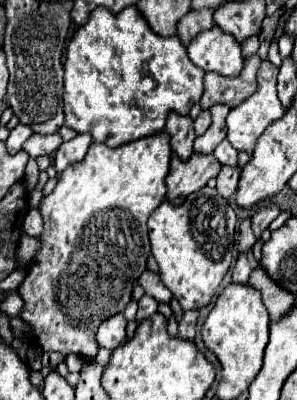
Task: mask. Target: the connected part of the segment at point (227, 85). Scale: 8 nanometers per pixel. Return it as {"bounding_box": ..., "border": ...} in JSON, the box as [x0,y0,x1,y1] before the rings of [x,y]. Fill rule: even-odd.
{"bounding_box":[200,55,260,107],"border":[[[250,55],[246,57],[244,71],[238,77],[222,77],[216,73],[206,73],[204,95],[200,99],[202,107],[210,107],[214,103],[226,103],[228,107],[240,105],[256,89],[258,67],[260,67],[260,57]]]}

